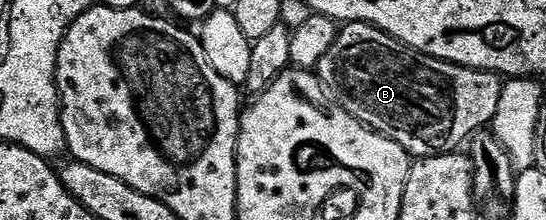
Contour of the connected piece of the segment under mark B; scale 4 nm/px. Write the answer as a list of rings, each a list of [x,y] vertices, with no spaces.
[[[354,22],[344,23],[340,27],[339,36],[333,42],[333,46],[329,46],[329,54],[325,54],[325,58],[321,58],[317,75],[319,83],[326,89],[334,103],[344,108],[353,118],[357,118],[365,127],[372,128],[374,132],[379,132],[382,136],[388,136],[390,140],[395,140],[408,154],[415,158],[443,156],[446,152],[462,149],[463,140],[468,139],[467,141],[470,141],[476,133],[490,125],[491,120],[497,114],[497,102],[501,102],[501,90],[504,86],[504,81],[496,73],[477,70],[476,68],[466,68],[448,60],[438,60],[435,56],[427,56],[423,52],[413,50],[407,44],[402,44],[400,40],[393,38],[388,32],[374,28],[372,24],[357,24]]]

